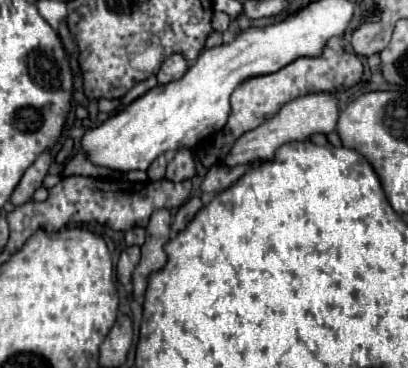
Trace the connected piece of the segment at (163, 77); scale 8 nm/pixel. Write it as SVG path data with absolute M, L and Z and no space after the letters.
M174 53L174 55L170 55L170 57L162 63L160 71L156 73L156 79L158 79L160 85L166 85L166 83L170 83L170 81L174 81L174 79L180 79L180 77L186 73L186 69L188 69L186 59L184 59L182 55Z

